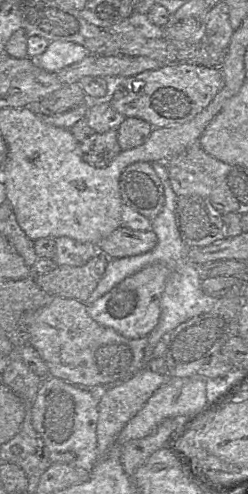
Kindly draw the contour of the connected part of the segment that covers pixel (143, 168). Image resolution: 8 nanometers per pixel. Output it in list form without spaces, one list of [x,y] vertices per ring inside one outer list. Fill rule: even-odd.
[[[136,162],[122,172],[119,191],[123,204],[153,221],[164,208],[163,184],[152,163]]]

